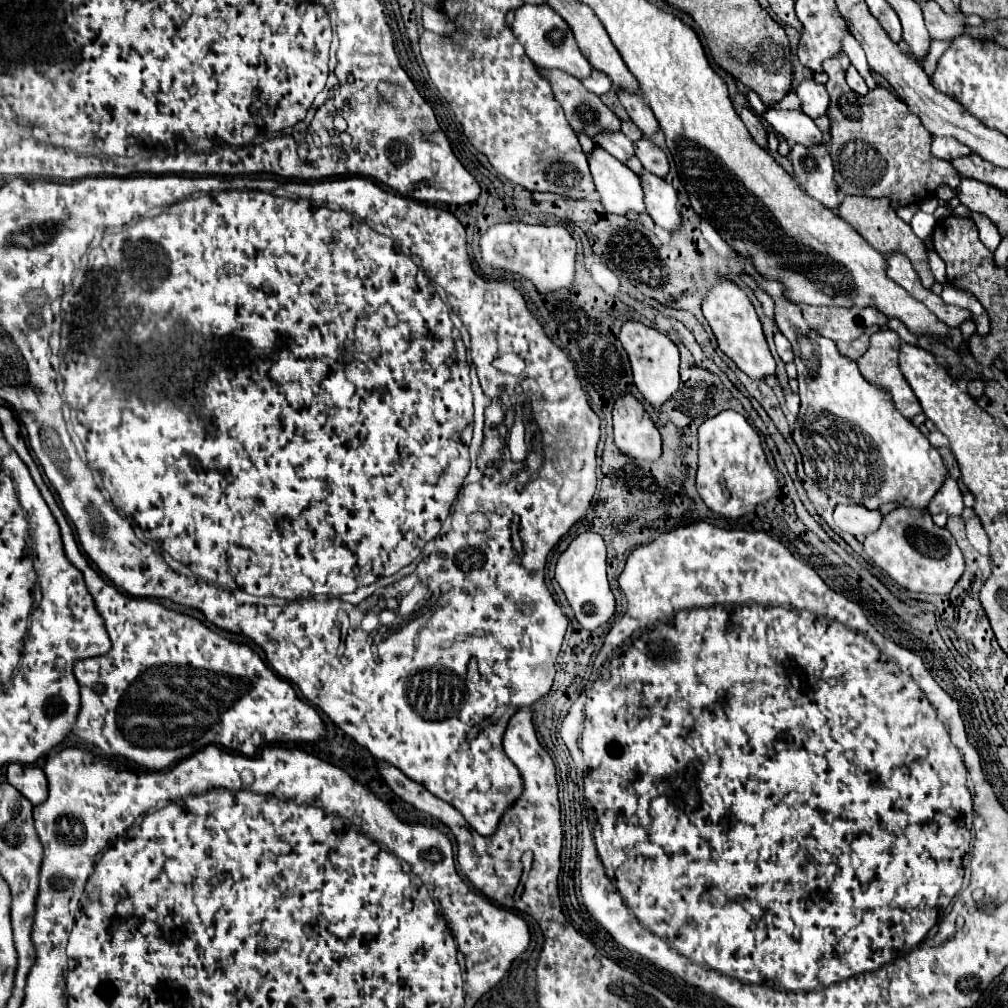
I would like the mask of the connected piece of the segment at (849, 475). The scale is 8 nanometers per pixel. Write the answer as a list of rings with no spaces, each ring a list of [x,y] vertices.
[[[747,257],[743,259],[743,267],[745,267],[745,273],[753,277],[753,281],[757,283],[757,287],[759,287],[765,295],[769,295],[769,297],[773,299],[773,303],[775,303],[775,323],[777,323],[779,331],[781,331],[781,333],[791,341],[791,345],[793,345],[795,365],[797,365],[797,371],[799,371],[799,377],[797,377],[797,381],[799,381],[799,395],[801,395],[801,411],[799,411],[799,417],[797,417],[797,421],[795,421],[793,439],[795,439],[795,443],[797,443],[797,447],[799,447],[799,451],[801,451],[801,455],[803,455],[803,465],[805,465],[807,477],[811,477],[831,499],[835,499],[835,501],[841,503],[841,505],[849,505],[849,503],[853,501],[855,505],[863,505],[863,507],[867,507],[867,509],[879,509],[883,503],[895,501],[895,503],[899,503],[899,505],[903,505],[903,507],[927,507],[929,501],[933,499],[933,495],[939,491],[939,487],[943,485],[943,481],[945,481],[945,477],[947,477],[947,471],[945,471],[945,467],[943,467],[943,461],[941,461],[939,451],[929,443],[929,439],[927,439],[909,419],[905,419],[905,417],[895,409],[893,399],[889,397],[889,391],[887,391],[887,389],[877,389],[877,385],[865,381],[865,377],[863,377],[861,371],[857,369],[857,363],[855,363],[855,361],[851,361],[851,359],[847,359],[845,355],[841,355],[831,339],[821,337],[819,333],[815,333],[815,331],[807,325],[807,321],[805,321],[803,315],[801,315],[801,307],[799,307],[797,303],[791,303],[791,301],[789,301],[789,297],[785,295],[785,287],[783,287],[783,285],[779,285],[777,281],[765,279],[765,277],[755,269],[755,265],[753,265]]]

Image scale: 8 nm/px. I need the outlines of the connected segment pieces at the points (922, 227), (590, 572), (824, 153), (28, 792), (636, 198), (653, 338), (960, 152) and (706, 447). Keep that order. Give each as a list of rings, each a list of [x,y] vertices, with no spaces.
[[[923,211],[915,213],[915,217],[911,219],[911,229],[913,229],[913,233],[915,233],[919,239],[927,239],[929,233],[933,231],[933,227],[935,227],[933,215],[927,215],[927,213],[923,213]]]
[[[591,531],[577,535],[571,541],[571,545],[561,553],[561,557],[557,561],[557,569],[555,569],[555,579],[557,579],[559,587],[563,589],[569,605],[573,607],[577,621],[585,629],[593,631],[613,617],[615,597],[611,593],[607,573],[605,573],[605,543],[603,543],[601,535],[591,533]]]
[[[803,145],[791,147],[791,163],[795,169],[795,179],[801,189],[813,199],[821,201],[829,209],[837,209],[839,191],[833,181],[833,161],[825,145],[813,145],[813,149],[805,149]]]
[[[11,763],[7,769],[7,781],[21,791],[33,805],[39,805],[47,799],[47,777],[43,769],[35,765]]]
[[[597,145],[587,155],[587,161],[601,203],[609,213],[625,215],[629,209],[645,211],[639,177],[625,163],[617,161],[613,155]]]
[[[639,321],[623,323],[623,327],[619,331],[619,339],[629,355],[635,387],[643,393],[643,397],[655,409],[659,409],[679,389],[679,351],[677,351],[677,345],[661,331],[647,327]]]
[[[933,137],[931,151],[933,151],[933,155],[937,155],[939,159],[945,159],[945,161],[971,153],[971,149],[967,145],[955,141],[951,137]]]
[[[721,411],[699,427],[699,467],[697,467],[697,493],[705,505],[727,517],[739,519],[751,513],[757,505],[777,495],[777,479],[769,467],[759,433],[737,411]]]

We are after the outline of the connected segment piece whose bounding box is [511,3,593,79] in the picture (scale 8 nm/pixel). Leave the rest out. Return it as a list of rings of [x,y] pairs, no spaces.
[[[523,5],[515,11],[515,23],[513,23],[513,35],[521,41],[521,45],[525,47],[527,57],[543,69],[561,69],[573,77],[585,79],[591,75],[591,65],[589,61],[583,57],[583,53],[579,51],[575,37],[569,29],[569,25],[547,5]]]

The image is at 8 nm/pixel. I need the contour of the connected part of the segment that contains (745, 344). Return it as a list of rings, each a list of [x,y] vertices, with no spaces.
[[[719,279],[719,283],[707,293],[703,301],[703,315],[707,323],[711,325],[719,349],[751,379],[767,379],[775,377],[775,361],[769,351],[769,345],[765,341],[765,335],[761,331],[759,317],[747,299],[747,295],[731,281]]]

